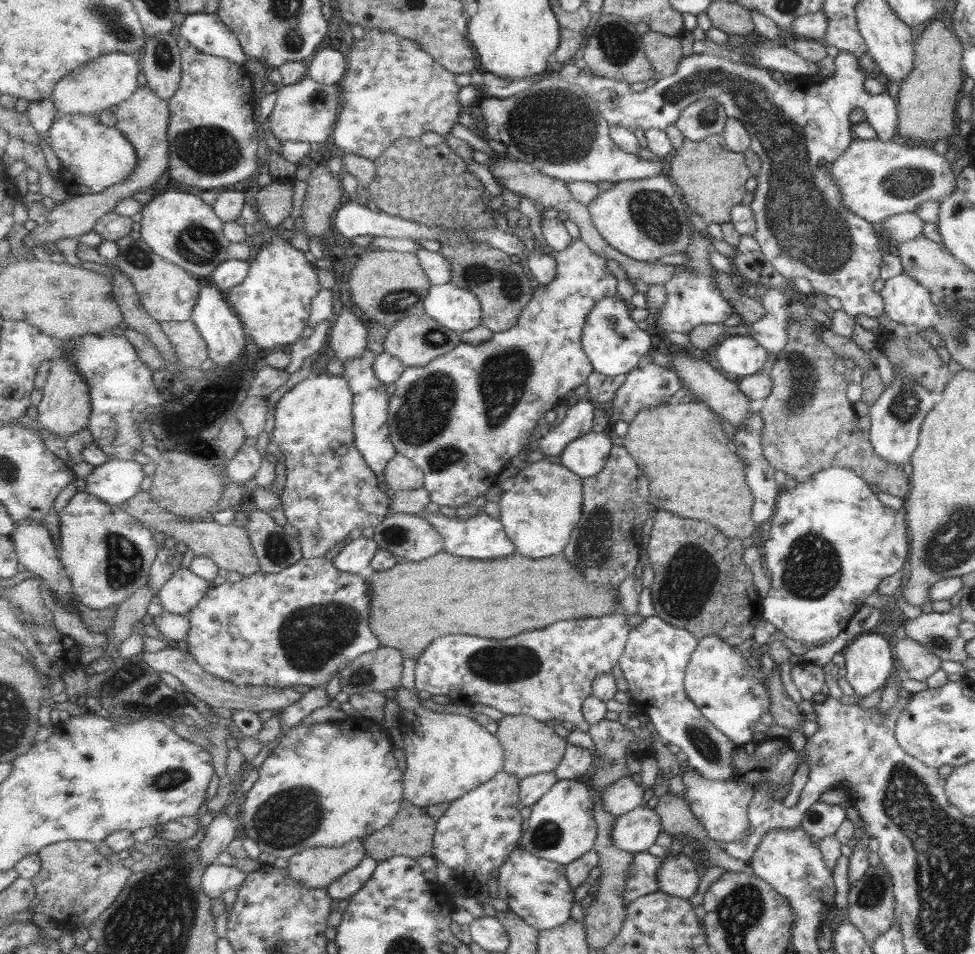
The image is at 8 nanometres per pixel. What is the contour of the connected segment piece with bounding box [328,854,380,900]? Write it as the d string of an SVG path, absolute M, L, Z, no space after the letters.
M365 855L359 866L343 874L338 880L335 880L329 887L329 895L333 899L350 899L374 876L375 870L379 866L380 860L371 855Z

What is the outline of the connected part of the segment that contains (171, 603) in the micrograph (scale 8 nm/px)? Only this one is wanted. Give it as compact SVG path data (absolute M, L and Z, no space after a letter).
M188 567L179 568L159 590L158 600L169 612L187 615L207 594L207 579L195 574Z

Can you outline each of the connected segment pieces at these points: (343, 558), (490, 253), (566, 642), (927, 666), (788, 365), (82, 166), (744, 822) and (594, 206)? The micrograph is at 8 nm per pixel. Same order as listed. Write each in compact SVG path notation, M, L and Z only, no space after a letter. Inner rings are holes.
M360 536L348 545L342 545L332 554L333 563L343 571L366 574L373 557L380 549L373 538Z
M399 138L377 160L375 180L369 184L370 201L383 212L391 216L398 216L410 221L423 223L429 227L443 227L443 236L438 239L441 243L439 251L451 261L453 278L451 282L460 287L473 291L481 301L483 318L482 324L494 333L513 328L519 322L521 313L533 298L535 289L531 287L531 276L523 261L518 263L511 260L511 255L504 250L489 246L485 242L475 242L471 233L485 227L497 227L497 219L487 213L481 194L485 187L469 172L467 162L451 152L445 142L435 146L425 146L419 139Z
M615 612L601 618L557 622L553 626L547 626L545 630L531 630L515 638L511 637L505 640L505 644L499 644L497 640L491 640L491 638L471 636L471 634L449 634L449 636L436 638L437 642L433 641L417 659L415 689L424 696L445 694L455 702L464 704L472 705L481 702L494 707L504 715L527 715L548 724L570 722L576 725L577 729L588 732L592 724L585 719L585 713L583 713L585 699L593 694L593 682L596 681L597 675L610 673L615 666L620 666L631 629L632 626L627 624L627 618L623 613ZM499 646L521 648L527 652L527 656L525 658L495 658L495 656L491 658L491 648L495 652Z
M909 637L892 643L894 658L901 665L907 679L925 681L941 666L941 659L931 653L925 645Z
M796 301L787 306L787 316L791 324L786 324L786 343L783 348L773 356L767 366L766 373L771 382L770 394L762 400L763 406L758 416L762 423L760 431L760 446L763 450L763 459L777 471L783 471L786 476L792 477L796 483L804 482L819 470L837 466L851 470L865 483L874 484L877 490L905 498L910 488L908 476L905 476L903 468L886 464L878 458L870 446L868 435L857 428L858 417L852 404L846 398L846 388L850 379L845 379L841 373L833 370L833 364L838 359L836 354L825 346L815 336L815 322L811 320L807 312L805 302Z
M98 114L60 115L51 125L48 144L60 165L73 174L73 186L69 186L73 195L97 194L121 184L139 165L137 151L124 131L99 123Z
M691 768L685 771L683 782L685 797L690 803L693 816L701 823L706 835L719 844L739 843L747 839L749 832L748 804L757 788L745 784L741 778L725 781L706 779L699 771Z
M665 174L613 183L588 208L598 231L611 246L643 262L657 263L661 256L686 252L691 246L688 205L676 183Z

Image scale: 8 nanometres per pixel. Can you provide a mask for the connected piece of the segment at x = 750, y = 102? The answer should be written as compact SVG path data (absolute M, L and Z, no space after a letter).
M840 51L835 57L834 65L835 69L831 76L819 78L819 79L798 79L792 77L784 78L783 83L778 83L777 80L773 80L771 78L771 74L767 72L767 70L763 68L754 68L754 66L748 66L748 64L742 64L742 62L737 62L733 60L731 57L727 57L724 55L705 55L701 54L692 54L687 58L683 58L680 63L680 68L677 69L675 74L669 75L668 77L663 76L663 78L659 79L652 87L646 88L644 91L635 92L629 88L629 83L623 80L617 80L617 78L607 78L602 77L601 75L596 75L588 71L581 71L580 74L576 76L573 80L577 86L581 86L595 102L597 102L597 106L607 119L607 122L610 125L619 125L631 129L635 132L637 127L641 127L641 129L645 129L646 131L649 129L659 129L664 131L667 126L670 124L676 124L678 118L681 116L681 112L683 112L684 108L693 104L693 102L697 100L703 100L703 98L711 98L711 100L715 100L717 104L721 104L723 106L723 110L725 110L726 118L734 118L739 120L745 129L745 132L749 135L750 145L749 150L752 150L757 154L760 160L760 167L757 172L754 174L753 185L752 185L752 193L753 200L749 202L748 207L752 209L752 214L755 216L756 221L756 232L751 234L751 236L757 241L757 244L760 246L759 250L763 253L767 262L775 268L775 270L785 278L785 280L791 282L792 279L797 277L803 277L809 280L809 284L811 285L812 290L817 295L824 294L825 296L835 296L838 298L841 303L841 310L845 312L847 315L855 320L857 315L865 315L871 318L878 318L881 314L883 314L883 299L881 299L881 295L876 293L872 289L873 282L877 280L879 276L879 264L881 264L881 258L883 255L887 253L887 250L882 244L882 237L879 232L876 230L876 225L867 222L863 218L859 218L859 216L851 213L847 207L842 204L842 195L839 193L839 189L837 189L837 185L831 181L831 171L830 166L833 164L833 160L837 158L837 156L841 156L843 151L847 146L849 146L849 142L853 140L853 134L851 132L850 122L847 119L847 115L853 108L859 108L861 112L865 115L865 121L867 121L871 128L875 131L875 136L877 139L887 142L891 141L891 136L895 134L896 126L897 126L897 115L896 115L896 107L887 92L879 93L879 94L869 94L863 90L863 81L865 81L865 74L859 70L857 61L855 61L848 53L844 51Z

